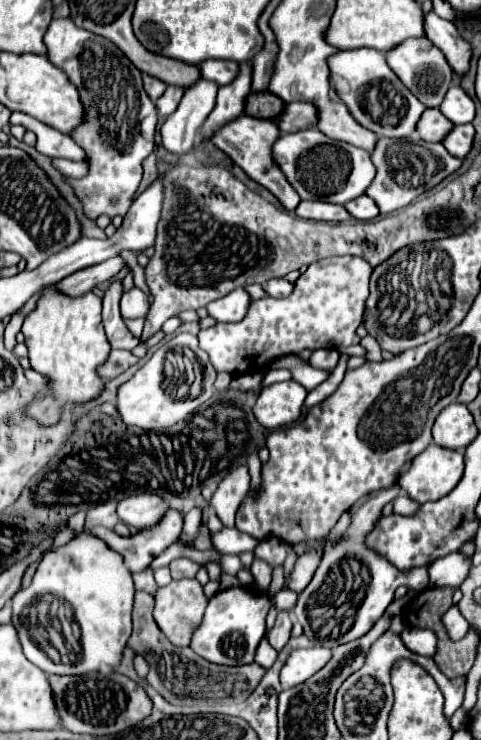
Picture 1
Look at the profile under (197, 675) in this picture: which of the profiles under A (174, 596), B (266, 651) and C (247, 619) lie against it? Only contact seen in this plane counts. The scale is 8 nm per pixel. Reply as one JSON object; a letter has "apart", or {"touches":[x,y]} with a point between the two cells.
{"A":{"touches":[160,628]},"B":{"touches":[259,664]},"C":{"touches":[217,663]}}

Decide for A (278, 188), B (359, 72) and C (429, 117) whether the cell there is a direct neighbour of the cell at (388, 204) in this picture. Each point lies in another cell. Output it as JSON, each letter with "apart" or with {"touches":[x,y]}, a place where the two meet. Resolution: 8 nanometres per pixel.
{"A":"apart","B":{"touches":[396,137]},"C":{"touches":[424,139]}}

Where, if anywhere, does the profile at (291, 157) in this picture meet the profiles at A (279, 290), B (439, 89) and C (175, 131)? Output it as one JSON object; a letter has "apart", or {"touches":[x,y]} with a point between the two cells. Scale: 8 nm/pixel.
{"A":"apart","B":"apart","C":"apart"}

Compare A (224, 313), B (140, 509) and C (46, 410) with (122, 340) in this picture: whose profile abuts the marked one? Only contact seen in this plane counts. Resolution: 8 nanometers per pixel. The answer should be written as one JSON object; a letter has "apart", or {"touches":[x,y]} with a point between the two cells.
{"A":"apart","B":"apart","C":{"touches":[103,325]}}

